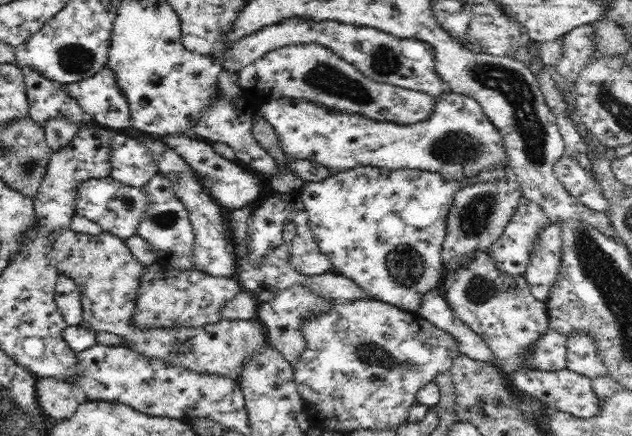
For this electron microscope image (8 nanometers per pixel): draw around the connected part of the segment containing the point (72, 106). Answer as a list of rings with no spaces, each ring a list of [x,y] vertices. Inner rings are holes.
[[[23,69],[26,87],[26,99],[29,105],[29,117],[46,126],[48,121],[58,117],[68,118],[82,126],[88,126],[91,119],[82,110],[74,98],[68,96],[65,85],[47,79],[38,71]]]

